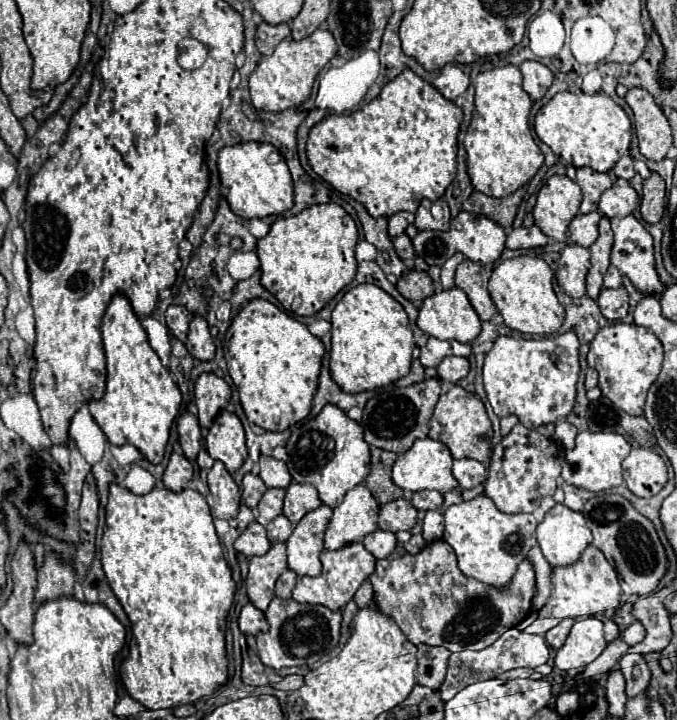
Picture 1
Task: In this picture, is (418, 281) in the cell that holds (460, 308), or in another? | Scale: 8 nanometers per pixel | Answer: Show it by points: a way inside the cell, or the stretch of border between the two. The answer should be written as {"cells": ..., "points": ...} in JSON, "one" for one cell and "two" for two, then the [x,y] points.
{"cells":"two","points":[[418,304],[421,304],[426,298],[432,296],[432,294],[435,294],[437,292],[438,287]]}

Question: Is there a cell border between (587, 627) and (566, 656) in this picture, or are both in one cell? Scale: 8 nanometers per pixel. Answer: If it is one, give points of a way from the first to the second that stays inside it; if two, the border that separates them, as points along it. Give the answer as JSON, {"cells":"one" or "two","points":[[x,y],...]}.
{"cells":"one","points":[[582,643]]}

